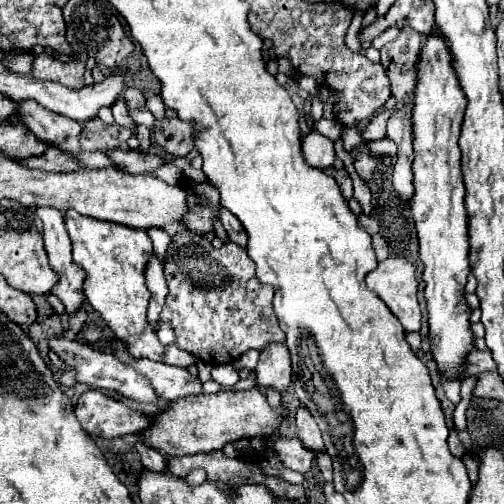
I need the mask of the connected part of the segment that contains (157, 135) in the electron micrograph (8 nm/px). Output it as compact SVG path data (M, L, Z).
M162 118L154 122L152 140L170 156L186 156L194 148L194 128L178 118Z

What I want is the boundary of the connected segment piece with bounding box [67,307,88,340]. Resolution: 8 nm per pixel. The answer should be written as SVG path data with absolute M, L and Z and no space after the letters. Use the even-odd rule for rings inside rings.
M82 307L78 312L68 316L69 330L67 337L69 339L74 340L76 338L76 332L79 332L80 328L82 328L83 324L86 322L87 315L87 310Z

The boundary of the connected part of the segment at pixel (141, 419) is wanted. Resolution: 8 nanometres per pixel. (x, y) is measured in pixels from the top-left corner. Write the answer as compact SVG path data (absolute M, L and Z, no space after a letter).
M100 390L84 392L74 412L88 434L96 434L102 438L144 432L144 428L148 428L148 424L152 422L150 416L130 410L120 400L114 400Z

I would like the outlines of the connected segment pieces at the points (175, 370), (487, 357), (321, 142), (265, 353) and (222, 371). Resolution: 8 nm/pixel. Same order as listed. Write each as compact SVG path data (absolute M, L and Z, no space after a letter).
M120 340L112 342L112 350L114 350L114 356L118 356L124 364L130 364L136 370L140 370L140 374L144 374L152 382L156 394L162 400L174 402L174 400L186 398L186 396L202 394L202 382L184 368L158 364L158 362L152 362L152 360L134 360L126 352L124 342L120 342Z
M470 350L470 352L468 352L464 376L478 376L478 374L490 372L490 370L496 370L496 362L492 360L490 350L484 350L484 352L480 352L480 350Z
M310 132L308 136L304 136L302 142L302 152L304 152L304 160L320 170L326 170L334 164L336 156L334 156L334 142L326 136L322 136L320 132Z
M268 344L260 350L260 362L256 366L258 388L274 386L278 392L284 392L292 380L290 354L286 344Z
M233 363L214 365L211 375L213 380L224 388L232 388L238 382L238 372L234 370Z

